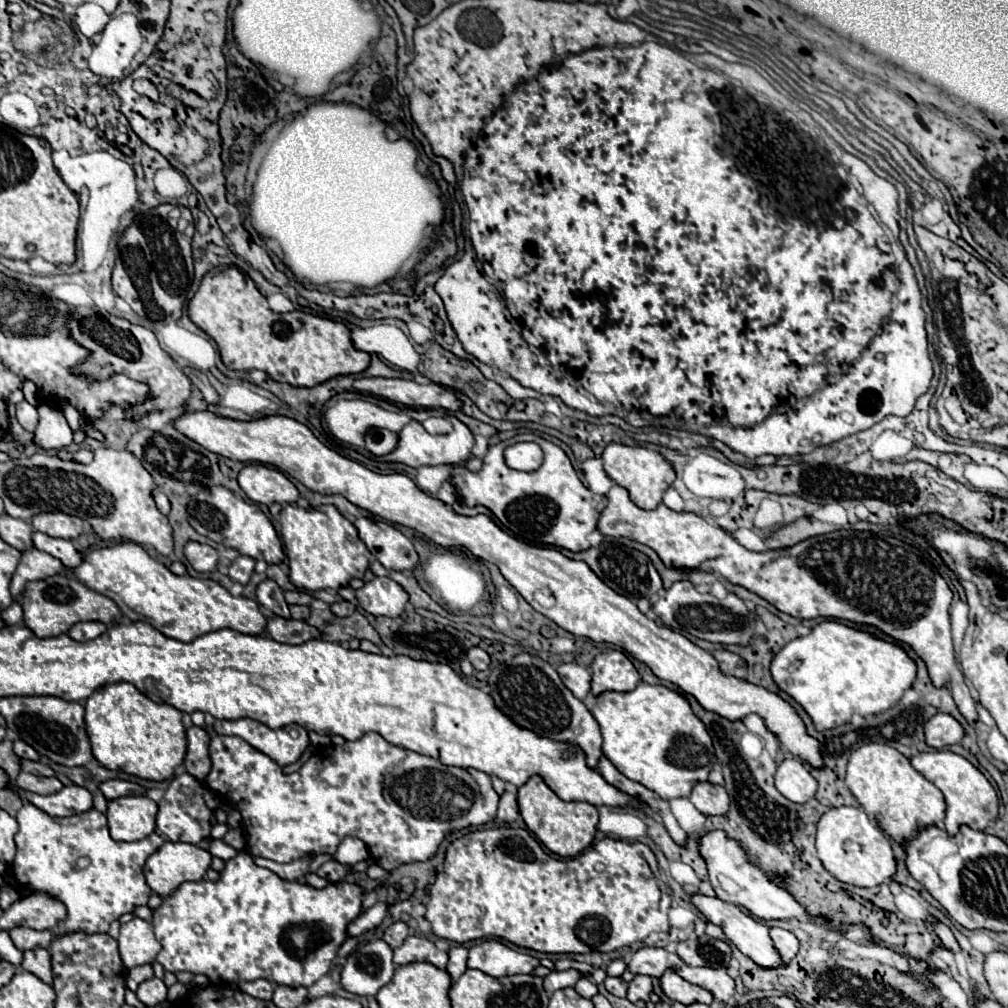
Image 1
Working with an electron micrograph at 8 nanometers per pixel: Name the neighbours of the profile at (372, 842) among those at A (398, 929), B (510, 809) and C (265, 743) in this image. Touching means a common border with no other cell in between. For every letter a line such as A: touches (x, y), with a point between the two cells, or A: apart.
A: apart
B: touches (497, 808)
C: touches (249, 744)

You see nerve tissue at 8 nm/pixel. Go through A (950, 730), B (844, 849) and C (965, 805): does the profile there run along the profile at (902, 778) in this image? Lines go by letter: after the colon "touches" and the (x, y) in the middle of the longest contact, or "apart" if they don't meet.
A: apart
B: touches (874, 822)
C: touches (935, 786)

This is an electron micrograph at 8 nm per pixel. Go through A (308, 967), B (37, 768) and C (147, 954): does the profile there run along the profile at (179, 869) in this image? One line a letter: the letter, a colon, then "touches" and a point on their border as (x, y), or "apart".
A: touches (182, 884)
B: apart
C: apart

